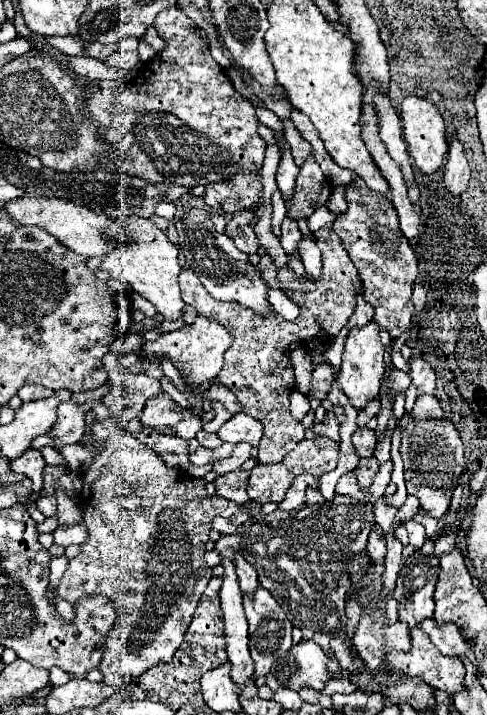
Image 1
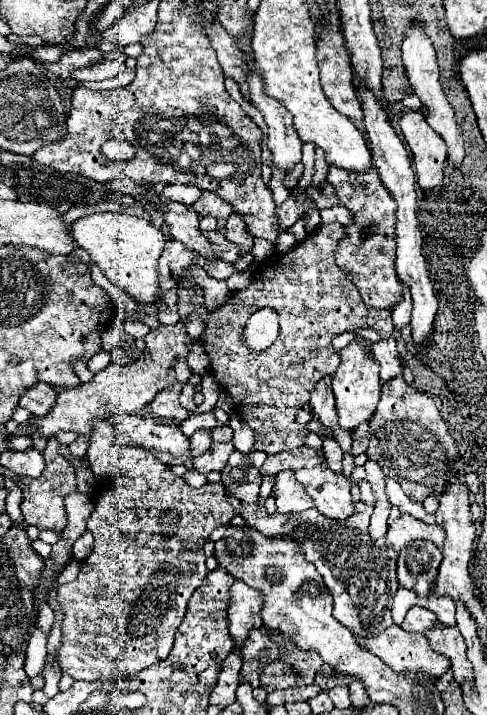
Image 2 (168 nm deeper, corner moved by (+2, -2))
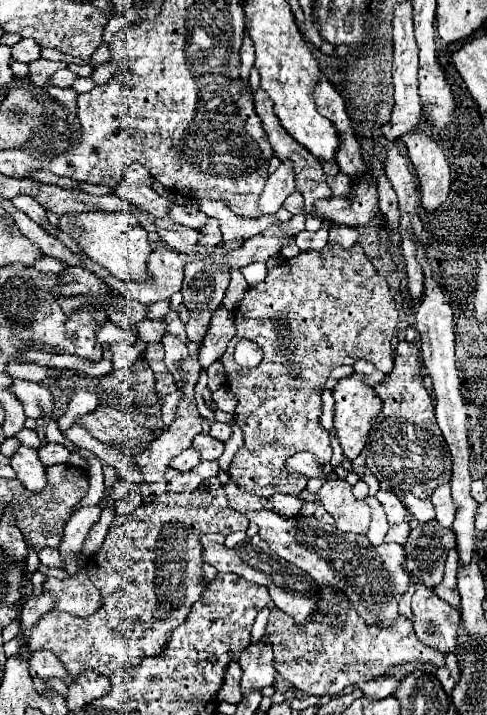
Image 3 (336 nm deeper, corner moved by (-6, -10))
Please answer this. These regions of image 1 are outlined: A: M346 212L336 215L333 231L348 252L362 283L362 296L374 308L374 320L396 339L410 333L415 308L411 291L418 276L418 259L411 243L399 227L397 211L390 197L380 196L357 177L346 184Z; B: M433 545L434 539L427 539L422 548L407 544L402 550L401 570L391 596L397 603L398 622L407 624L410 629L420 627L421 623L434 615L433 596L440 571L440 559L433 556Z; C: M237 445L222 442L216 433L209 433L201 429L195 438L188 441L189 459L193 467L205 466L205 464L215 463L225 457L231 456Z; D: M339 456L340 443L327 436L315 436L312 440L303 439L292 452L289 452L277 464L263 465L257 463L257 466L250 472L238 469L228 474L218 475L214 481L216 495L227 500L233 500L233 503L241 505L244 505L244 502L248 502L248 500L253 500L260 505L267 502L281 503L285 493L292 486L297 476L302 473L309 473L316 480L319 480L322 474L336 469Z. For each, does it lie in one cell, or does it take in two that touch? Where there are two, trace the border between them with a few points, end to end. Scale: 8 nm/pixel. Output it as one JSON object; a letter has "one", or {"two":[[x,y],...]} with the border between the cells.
{"A":"one","B":"one","C":{"two":[[194,439],[204,447],[210,448],[216,447],[222,442]]},"D":{"two":[[250,472],[245,487],[250,499]]}}

